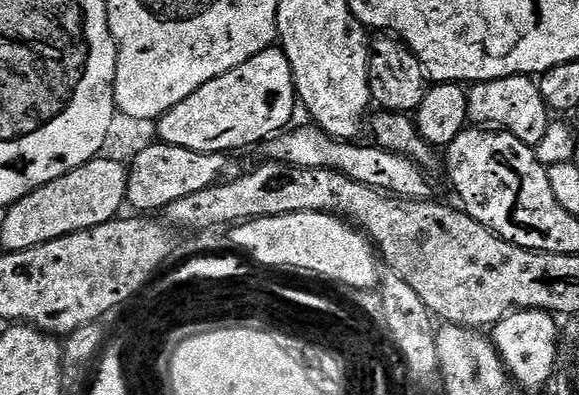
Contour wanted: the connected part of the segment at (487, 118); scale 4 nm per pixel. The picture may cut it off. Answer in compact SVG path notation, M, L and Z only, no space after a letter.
M510 76L472 83L467 93L467 119L475 126L490 126L513 134L534 149L541 138L545 138L545 130L553 122L545 98L541 98L538 83L529 76Z

